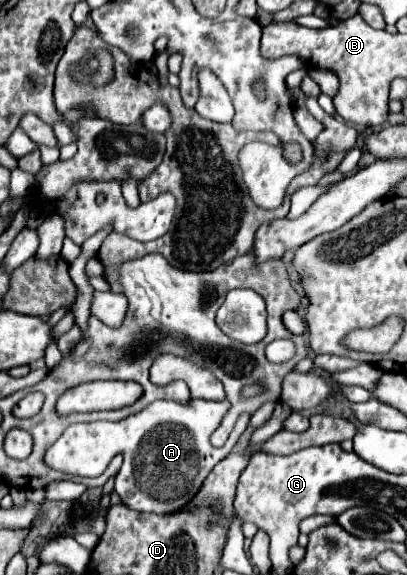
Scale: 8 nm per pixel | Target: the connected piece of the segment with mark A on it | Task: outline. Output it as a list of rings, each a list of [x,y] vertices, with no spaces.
[[[156,400],[142,412],[120,422],[90,422],[72,424],[46,452],[46,464],[54,470],[76,476],[100,476],[108,462],[122,452],[124,464],[116,476],[114,490],[122,504],[138,512],[176,514],[200,490],[212,468],[224,460],[248,422],[236,422],[228,438],[228,446],[214,448],[210,444],[212,432],[220,426],[230,410],[228,400],[190,400],[188,406],[170,400]]]

